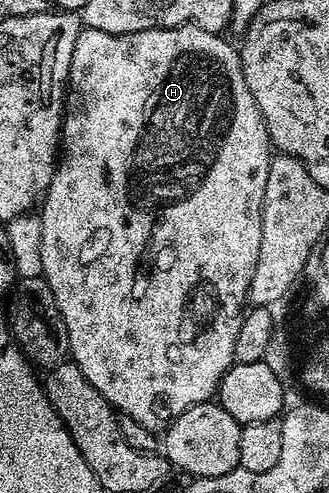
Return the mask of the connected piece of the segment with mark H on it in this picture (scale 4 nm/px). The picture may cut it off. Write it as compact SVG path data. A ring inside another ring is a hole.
M194 24L152 28L118 36L82 27L75 38L75 50L71 50L57 169L39 208L43 226L41 275L45 277L47 286L51 286L51 294L55 294L59 314L63 314L72 363L79 366L83 378L87 378L87 382L91 382L91 386L95 386L95 390L99 390L117 412L135 418L139 426L147 426L156 433L168 428L179 414L183 414L183 410L191 410L191 406L216 397L226 370L235 363L235 337L239 334L243 309L247 304L251 274L255 274L255 262L259 262L261 199L263 190L267 190L271 145L265 122L255 106L255 98L251 98L251 90L247 90L247 82L241 73L238 49L234 45L232 48L225 38Z

